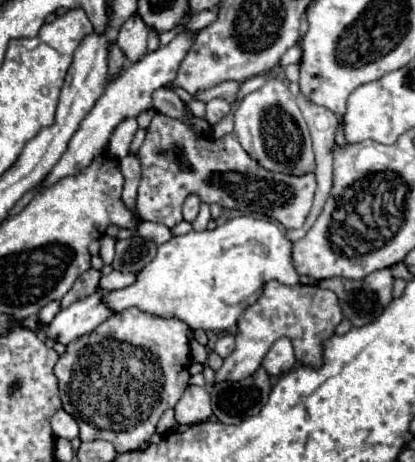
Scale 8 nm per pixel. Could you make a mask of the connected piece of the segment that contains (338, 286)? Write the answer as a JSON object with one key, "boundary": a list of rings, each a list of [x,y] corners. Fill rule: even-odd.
{"boundary":[[[378,269],[364,279],[342,279],[332,277],[318,283],[322,289],[330,289],[338,295],[344,319],[348,319],[354,327],[364,327],[374,321],[392,301],[392,271]]]}

